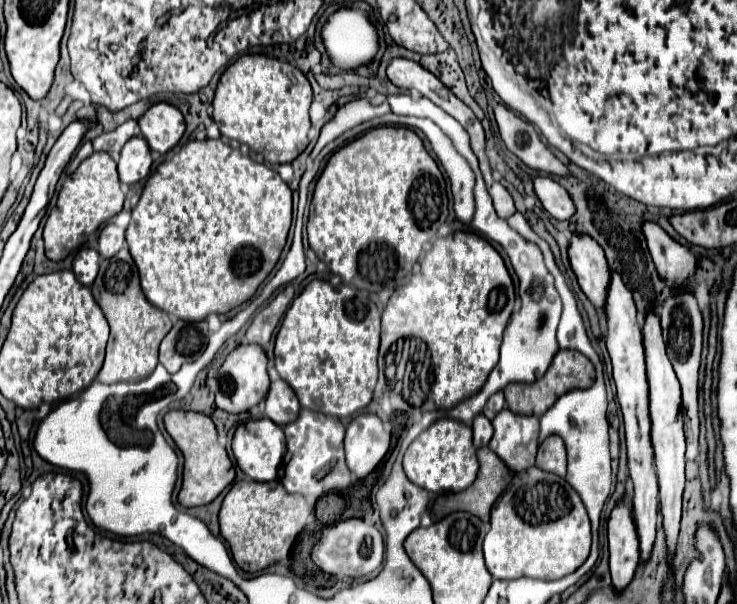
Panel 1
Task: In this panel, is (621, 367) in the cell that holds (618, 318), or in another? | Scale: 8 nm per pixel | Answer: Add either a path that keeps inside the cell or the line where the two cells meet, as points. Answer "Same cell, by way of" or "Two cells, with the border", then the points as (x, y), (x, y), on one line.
Same cell, by way of (617, 354)

